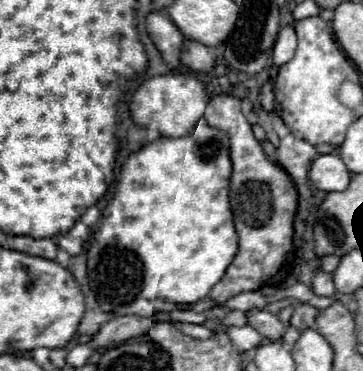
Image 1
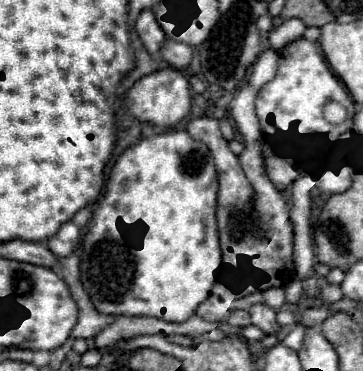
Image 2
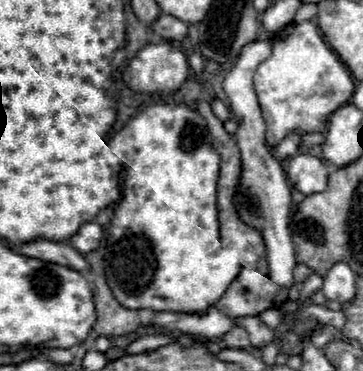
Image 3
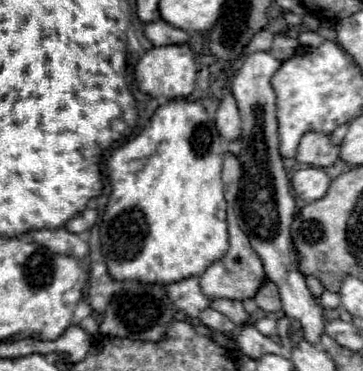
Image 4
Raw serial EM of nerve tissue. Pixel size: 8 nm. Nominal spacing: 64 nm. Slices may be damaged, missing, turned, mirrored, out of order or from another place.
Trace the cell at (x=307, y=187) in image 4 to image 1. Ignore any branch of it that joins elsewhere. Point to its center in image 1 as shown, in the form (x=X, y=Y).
(x=328, y=173)

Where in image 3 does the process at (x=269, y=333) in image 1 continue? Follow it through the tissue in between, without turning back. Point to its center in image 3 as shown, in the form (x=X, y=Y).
(x=260, y=335)

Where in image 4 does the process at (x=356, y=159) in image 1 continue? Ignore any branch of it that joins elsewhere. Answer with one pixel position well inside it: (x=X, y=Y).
(x=358, y=145)

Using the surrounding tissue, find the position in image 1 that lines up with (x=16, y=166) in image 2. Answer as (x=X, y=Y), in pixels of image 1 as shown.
(x=27, y=166)

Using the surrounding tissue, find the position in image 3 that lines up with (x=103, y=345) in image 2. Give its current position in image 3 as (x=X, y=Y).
(x=125, y=344)

